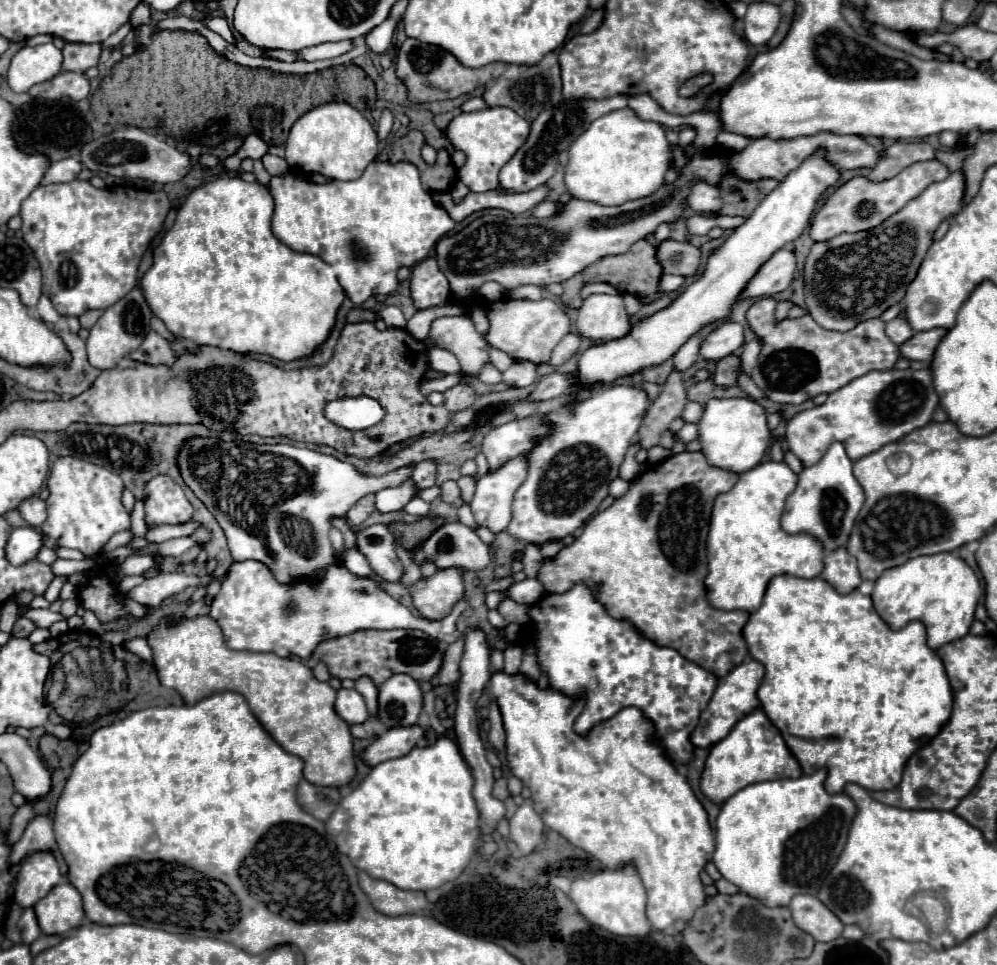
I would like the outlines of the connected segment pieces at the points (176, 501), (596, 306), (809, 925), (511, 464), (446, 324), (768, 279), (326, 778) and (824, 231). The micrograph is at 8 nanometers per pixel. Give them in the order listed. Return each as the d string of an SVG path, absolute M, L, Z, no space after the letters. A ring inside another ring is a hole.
M158 475L150 479L146 487L146 525L180 525L192 517L192 505L188 503L180 485L170 477Z
M592 295L584 299L578 311L576 327L580 337L594 343L604 343L626 337L632 329L632 321L626 315L622 297Z
M814 895L792 897L788 907L792 911L794 923L802 931L810 933L816 941L832 941L844 929L842 921L838 921L834 913L830 913L830 909L826 909L826 905L822 905L822 901L818 901L818 897ZM836 923L838 923L838 933L836 933Z
M520 455L502 465L496 473L486 473L476 481L476 493L470 501L478 525L500 533L512 519L512 499L516 489L526 479L528 457Z
M466 315L434 319L428 339L432 339L436 347L452 351L468 375L480 373L484 363L488 363L488 343L478 335Z
M786 247L776 251L748 281L738 299L770 297L784 291L794 279L794 269L796 269L796 255Z
M200 615L194 619L160 619L160 623L148 633L146 641L152 647L152 663L162 687L176 689L188 705L194 705L200 699L220 691L234 691L244 695L252 713L258 717L262 727L278 741L278 745L282 745L288 753L304 759L304 777L310 783L324 787L342 787L356 775L350 727L334 711L336 691L328 683L318 681L300 659L278 657L276 653L232 651L228 649L218 623L210 615Z
M922 161L906 167L896 177L872 183L866 177L854 177L846 185L842 185L836 193L828 197L824 207L814 215L812 219L812 239L814 241L828 241L840 233L856 233L856 231L868 231L886 221L890 215L900 211L908 201L918 197L928 185L936 181L944 181L950 175L950 171L940 161Z

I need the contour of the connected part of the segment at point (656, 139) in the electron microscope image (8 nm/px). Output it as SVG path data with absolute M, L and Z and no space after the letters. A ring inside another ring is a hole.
M630 107L598 117L586 133L580 133L568 149L566 189L572 197L600 205L622 205L652 195L662 183L670 163L670 145L664 127L640 119Z

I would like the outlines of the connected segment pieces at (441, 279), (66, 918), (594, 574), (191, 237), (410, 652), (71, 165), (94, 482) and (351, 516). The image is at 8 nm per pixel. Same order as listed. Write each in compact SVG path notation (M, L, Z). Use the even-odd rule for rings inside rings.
M428 257L412 267L410 275L410 291L414 305L418 309L428 309L436 305L444 305L450 297L450 285L442 271L436 265L436 259Z
M70 883L56 885L42 901L34 905L38 925L46 935L62 935L80 925L84 917L82 897Z
M684 451L668 457L630 481L626 495L616 499L608 509L596 513L586 523L582 535L572 545L564 547L554 561L546 559L538 569L538 581L544 585L546 593L564 593L574 583L598 587L598 599L612 617L632 621L656 645L676 649L680 655L698 663L718 679L726 677L726 673L738 667L748 655L742 629L750 619L750 613L722 611L708 603L708 589L704 585L708 575L706 535L716 495L730 491L736 481L736 473L710 467L700 451Z
M220 177L216 181L204 183L190 191L190 195L184 199L182 207L176 213L176 221L172 229L164 235L160 245L154 249L154 263L142 277L142 291L144 297L156 317L164 321L170 333L180 335L184 339L192 339L198 345L214 345L220 349L230 349L238 353L268 353L280 361L294 361L300 357L310 355L320 343L328 339L328 333L336 321L336 311L344 301L344 289L340 287L336 279L336 271L330 263L322 261L320 257L314 257L310 253L294 253L290 247L280 243L272 231L270 231L270 219L274 213L274 199L270 195L270 189L260 183L246 183L240 177Z
M392 629L392 631L356 631L344 637L326 639L322 641L314 657L324 661L330 669L330 675L338 679L358 679L360 675L368 675L374 679L376 685L382 685L390 675L406 673L416 681L430 681L440 665L442 657L438 651L438 641L432 639L424 631L406 631L406 629Z
M68 157L62 161L56 161L50 165L50 169L46 171L42 185L50 185L50 183L66 183L76 179L76 175L82 171L82 163L76 157Z
M76 457L56 459L48 477L48 519L42 531L62 547L78 549L86 557L100 555L112 535L130 527L130 515L122 505L123 480L112 471Z
M370 495L368 497L364 497L364 499L360 499L348 513L346 513L346 519L352 523L352 525L360 525L370 513L372 513L372 505L370 505Z

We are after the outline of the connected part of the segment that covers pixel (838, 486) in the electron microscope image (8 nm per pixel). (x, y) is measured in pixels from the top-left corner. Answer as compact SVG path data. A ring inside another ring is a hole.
M832 443L816 465L806 467L798 475L798 485L786 499L782 529L786 533L810 533L822 541L826 551L832 551L846 545L862 503L864 491L852 475L852 459L846 455L842 443Z

